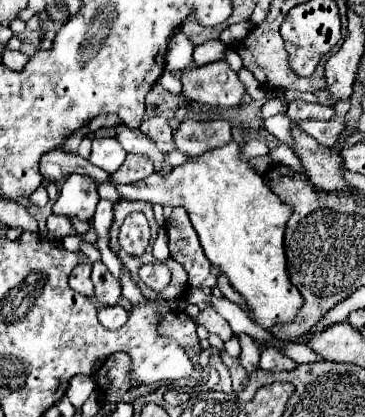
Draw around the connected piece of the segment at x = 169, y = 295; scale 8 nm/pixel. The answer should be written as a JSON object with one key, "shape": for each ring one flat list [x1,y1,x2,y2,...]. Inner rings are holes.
{"shape":[[167,259,166,264,169,265,169,269,171,269,171,273,173,273,173,283,171,283,171,287,167,287,165,291,163,291,163,297,165,299,179,299,179,297,183,297,185,293,187,293,187,287,189,287,189,283,187,283,187,273,183,271,183,267,175,261,175,259]]}

